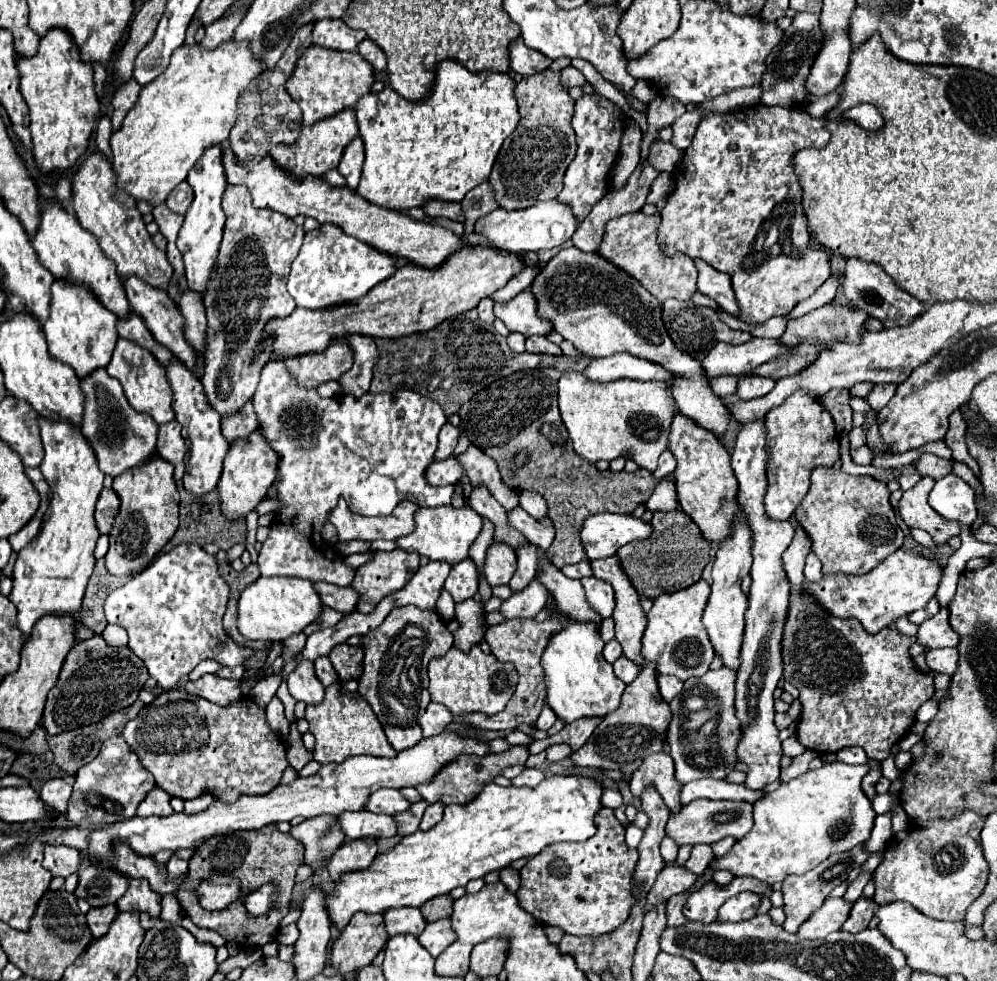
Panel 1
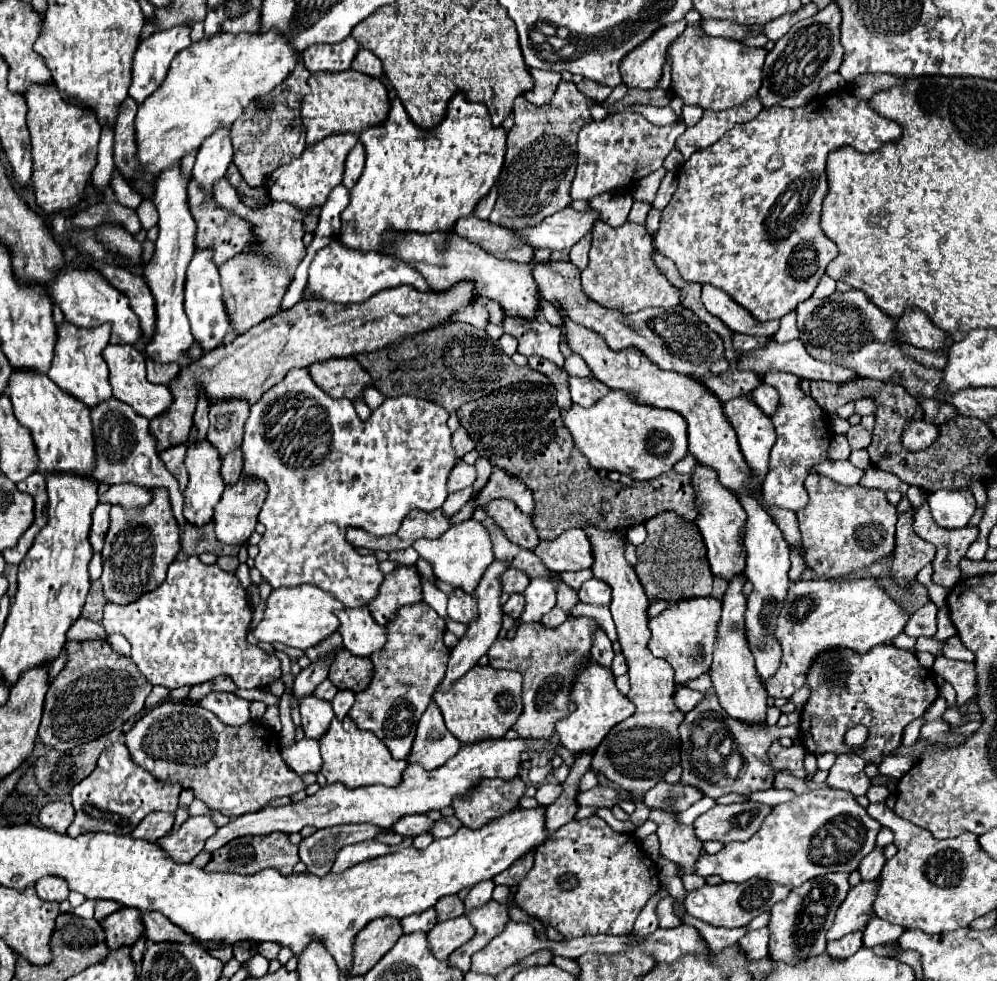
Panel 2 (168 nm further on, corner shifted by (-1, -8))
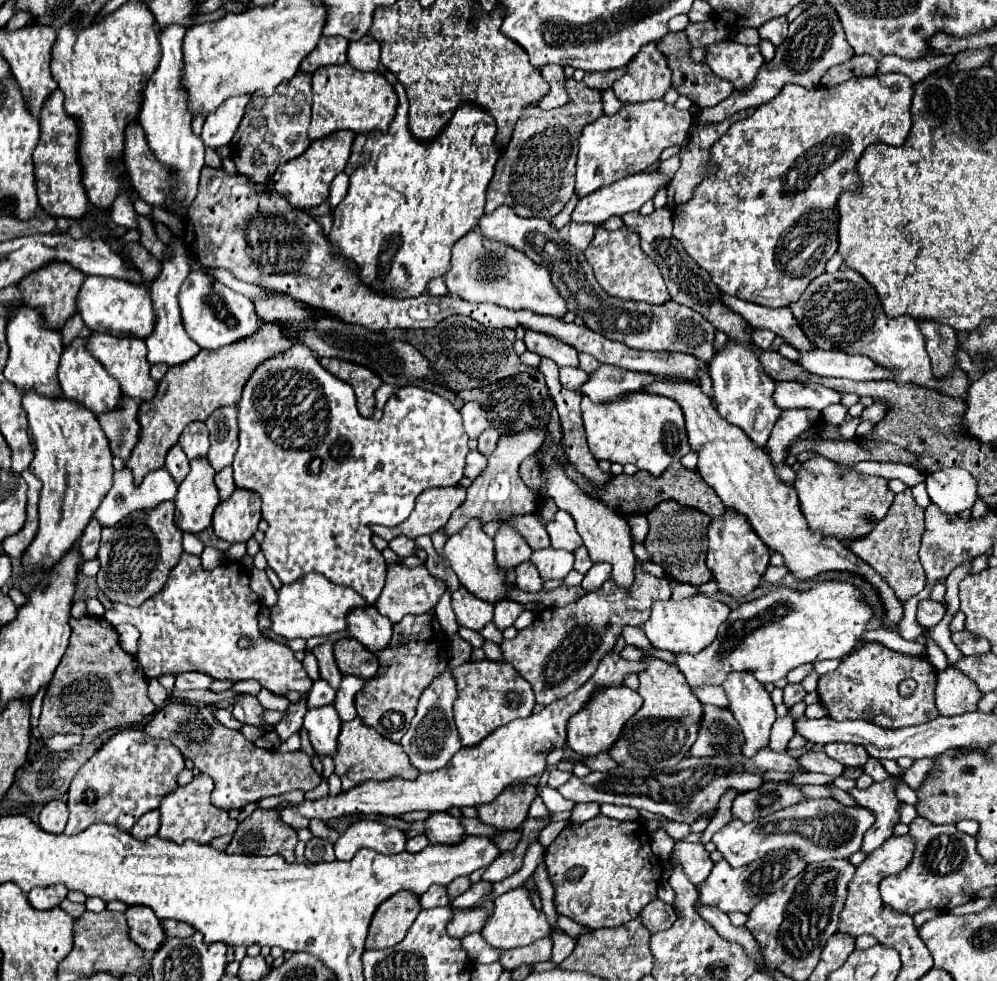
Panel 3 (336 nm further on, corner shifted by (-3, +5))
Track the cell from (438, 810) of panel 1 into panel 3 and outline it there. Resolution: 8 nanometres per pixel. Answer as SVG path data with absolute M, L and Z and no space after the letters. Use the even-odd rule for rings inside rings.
M422 833L422 835L416 835L416 837L408 839L408 843L406 843L406 851L418 853L420 849L424 849L424 847L428 847L428 845L430 845L430 841L428 841L428 837Z

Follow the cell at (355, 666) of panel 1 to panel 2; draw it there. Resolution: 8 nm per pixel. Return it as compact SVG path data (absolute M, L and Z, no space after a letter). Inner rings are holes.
M340 650L332 664L328 678L338 690L352 690L352 692L362 692L372 680L372 660L354 656L348 650Z

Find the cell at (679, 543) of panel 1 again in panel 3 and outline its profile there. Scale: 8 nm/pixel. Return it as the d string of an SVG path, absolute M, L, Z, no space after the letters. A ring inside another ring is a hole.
M662 501L646 517L650 523L650 529L644 539L644 547L650 559L656 565L660 565L670 579L678 583L688 583L694 587L700 587L712 581L712 571L706 567L706 547L708 547L706 533L710 525L708 515L692 507L682 507L676 501Z

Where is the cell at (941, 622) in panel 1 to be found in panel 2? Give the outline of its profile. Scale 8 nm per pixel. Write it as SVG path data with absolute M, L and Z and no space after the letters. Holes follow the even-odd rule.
M958 636L954 638L948 638L946 646L944 646L944 652L942 652L946 658L952 658L952 660L962 660L962 662L974 662L974 652L970 652Z

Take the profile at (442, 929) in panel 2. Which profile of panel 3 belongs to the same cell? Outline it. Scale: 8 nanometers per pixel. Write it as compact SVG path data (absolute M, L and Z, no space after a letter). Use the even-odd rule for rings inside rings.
M452 909L452 919L448 921L446 929L450 937L462 939L468 933L480 931L488 919L484 909Z

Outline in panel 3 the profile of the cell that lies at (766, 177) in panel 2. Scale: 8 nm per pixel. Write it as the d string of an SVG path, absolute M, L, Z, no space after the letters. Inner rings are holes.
M886 73L886 75L872 75L872 77L854 77L834 87L816 87L816 89L804 89L798 85L786 85L772 101L760 105L756 113L748 119L736 121L726 135L720 137L710 149L710 165L706 167L708 175L700 181L700 185L694 189L694 195L690 201L674 205L672 207L672 219L674 219L674 237L682 243L686 253L712 275L712 281L720 287L722 293L734 295L738 299L758 303L764 307L788 307L790 303L798 301L804 289L824 273L826 261L836 253L838 249L838 209L836 201L844 189L856 189L858 177L854 173L854 165L866 145L884 141L884 143L898 143L902 145L906 141L906 135L912 127L910 119L910 101L912 101L912 81L900 73ZM784 269L796 271L796 277L786 273Z

